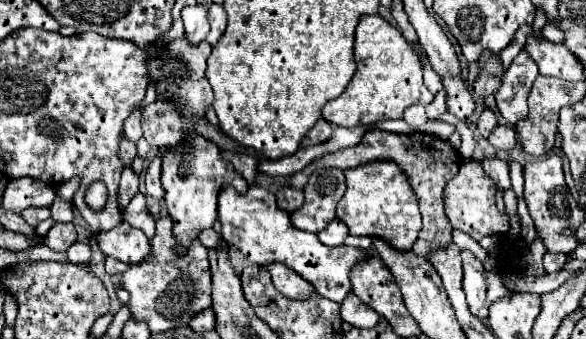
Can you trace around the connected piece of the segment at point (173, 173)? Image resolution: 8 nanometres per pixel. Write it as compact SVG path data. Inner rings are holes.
M191 136L187 144L179 144L179 148L167 150L167 160L163 162L163 174L161 174L161 186L165 190L165 204L167 212L173 220L173 236L177 240L177 256L183 256L191 242L199 236L201 230L213 228L217 222L217 196L225 186L233 186L239 194L249 190L247 180L239 176L231 164L227 164L219 156L219 148L211 144L209 140L203 140L201 136Z

